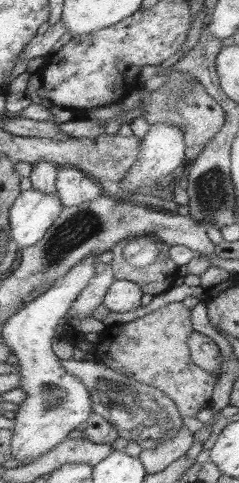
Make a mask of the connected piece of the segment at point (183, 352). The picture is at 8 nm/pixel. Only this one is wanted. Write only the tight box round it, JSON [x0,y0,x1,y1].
[93,301,221,417]

